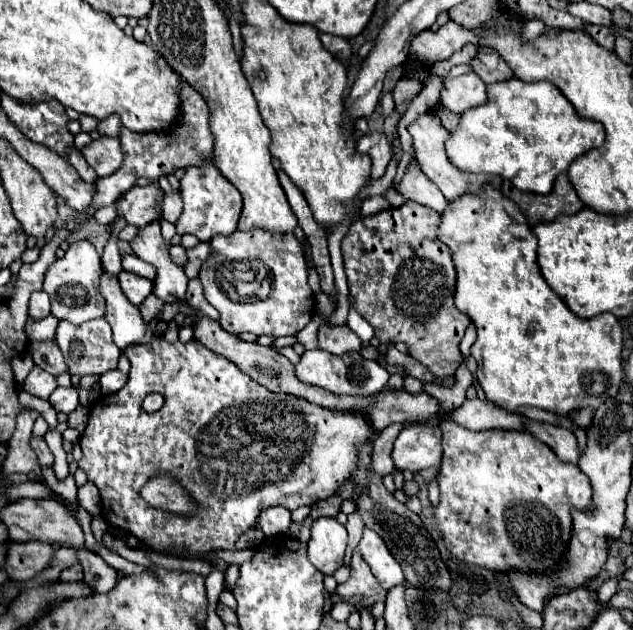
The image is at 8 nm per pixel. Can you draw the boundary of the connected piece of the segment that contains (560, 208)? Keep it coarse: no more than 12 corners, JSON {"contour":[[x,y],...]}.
{"contour":[[566,173],[550,195],[518,191],[502,193],[522,209],[532,227],[574,215],[584,207]]}

